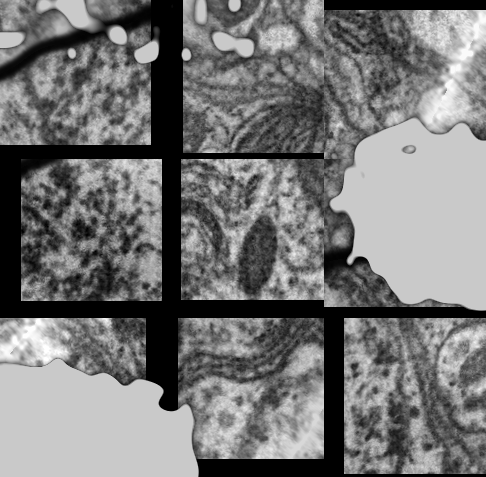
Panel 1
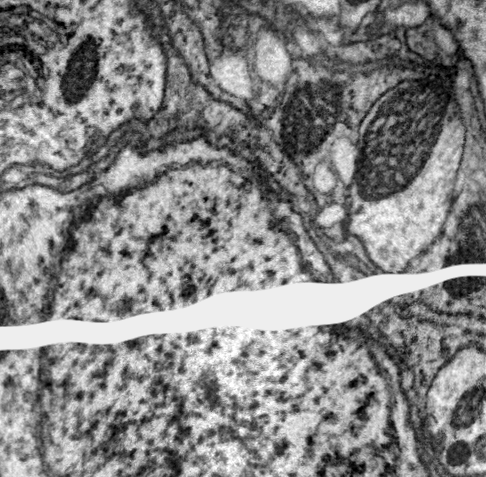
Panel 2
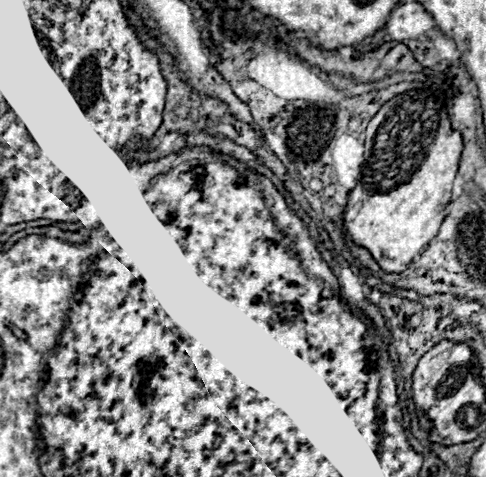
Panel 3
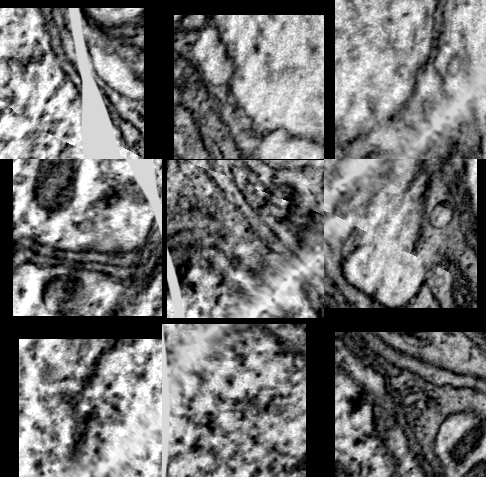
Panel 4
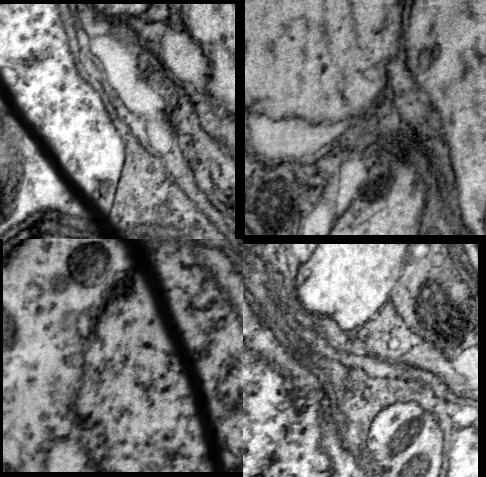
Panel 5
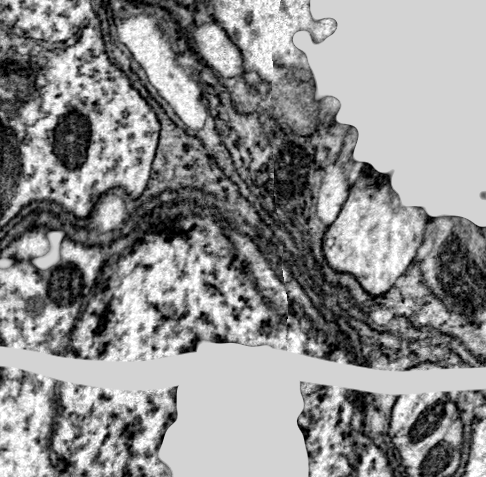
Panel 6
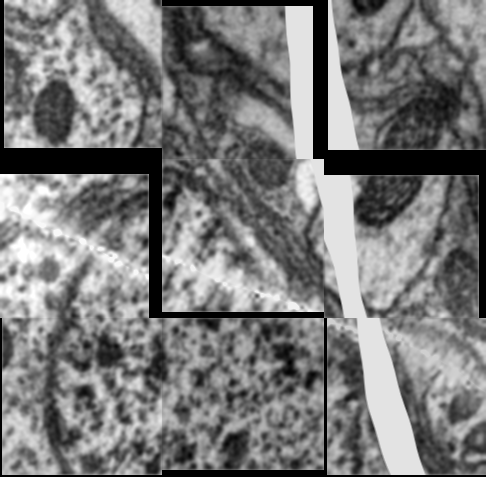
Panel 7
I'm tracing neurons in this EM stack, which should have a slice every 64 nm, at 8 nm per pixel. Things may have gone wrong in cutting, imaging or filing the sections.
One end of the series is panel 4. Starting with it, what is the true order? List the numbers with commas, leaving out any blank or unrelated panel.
4, 5, 6, 7, 3, 1, 2

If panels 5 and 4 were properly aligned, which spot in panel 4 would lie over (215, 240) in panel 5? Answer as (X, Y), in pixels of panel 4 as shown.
(249, 247)

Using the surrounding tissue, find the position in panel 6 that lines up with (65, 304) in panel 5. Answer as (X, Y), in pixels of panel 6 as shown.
(40, 327)

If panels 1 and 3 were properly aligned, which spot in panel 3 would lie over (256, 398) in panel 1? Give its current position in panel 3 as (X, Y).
(73, 257)

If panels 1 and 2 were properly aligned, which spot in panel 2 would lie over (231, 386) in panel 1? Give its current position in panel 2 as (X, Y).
(50, 202)

